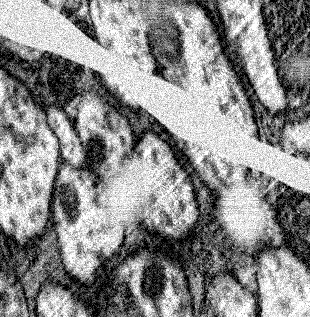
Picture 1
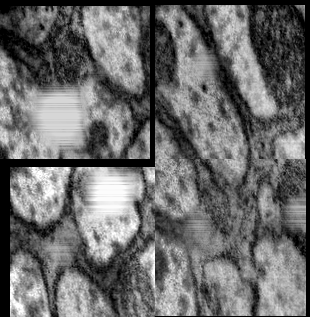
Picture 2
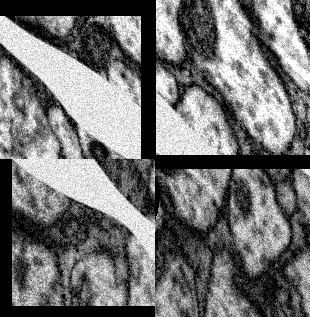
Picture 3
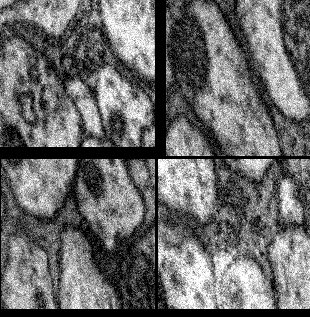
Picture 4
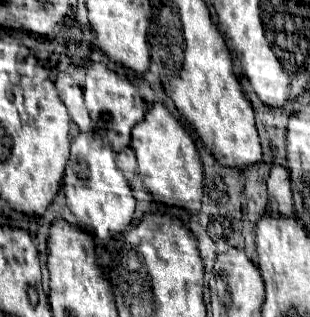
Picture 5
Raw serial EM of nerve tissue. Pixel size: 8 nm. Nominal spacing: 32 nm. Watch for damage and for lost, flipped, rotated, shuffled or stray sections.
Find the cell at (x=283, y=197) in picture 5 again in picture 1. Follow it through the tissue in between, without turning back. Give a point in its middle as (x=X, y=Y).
(x=269, y=226)

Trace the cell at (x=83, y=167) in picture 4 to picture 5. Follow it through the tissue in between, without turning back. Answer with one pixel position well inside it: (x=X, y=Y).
(x=97, y=194)

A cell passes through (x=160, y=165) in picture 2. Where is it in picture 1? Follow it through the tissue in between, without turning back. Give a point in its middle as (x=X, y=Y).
(x=166, y=203)

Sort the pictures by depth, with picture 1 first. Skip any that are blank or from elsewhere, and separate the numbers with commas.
1, 2, 3, 4, 5

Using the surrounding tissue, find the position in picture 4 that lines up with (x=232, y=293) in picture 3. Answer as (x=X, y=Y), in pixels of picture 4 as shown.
(x=85, y=272)

